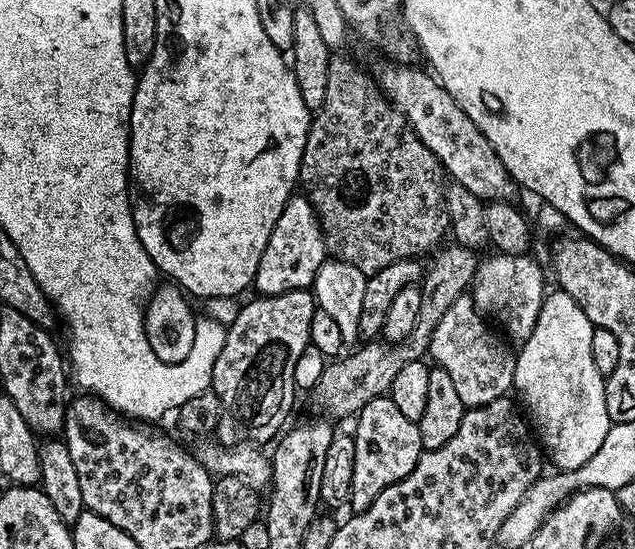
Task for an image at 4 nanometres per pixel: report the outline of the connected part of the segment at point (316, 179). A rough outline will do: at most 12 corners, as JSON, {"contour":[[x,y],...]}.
{"contour":[[343,57],[299,181],[368,275],[449,229],[443,166]]}

